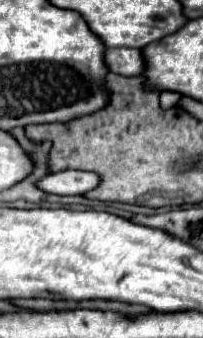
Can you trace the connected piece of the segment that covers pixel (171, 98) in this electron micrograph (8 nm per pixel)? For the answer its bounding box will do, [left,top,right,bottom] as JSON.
[160,91,180,110]

